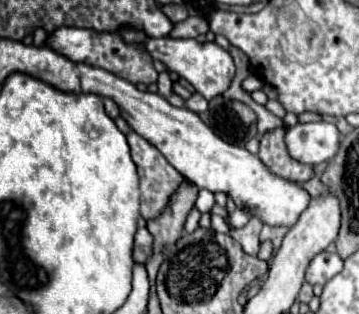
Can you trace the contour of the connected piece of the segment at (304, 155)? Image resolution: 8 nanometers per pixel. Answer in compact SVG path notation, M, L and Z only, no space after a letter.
M327 121L317 123L297 123L285 129L285 145L289 155L307 165L325 163L339 151L339 131Z

